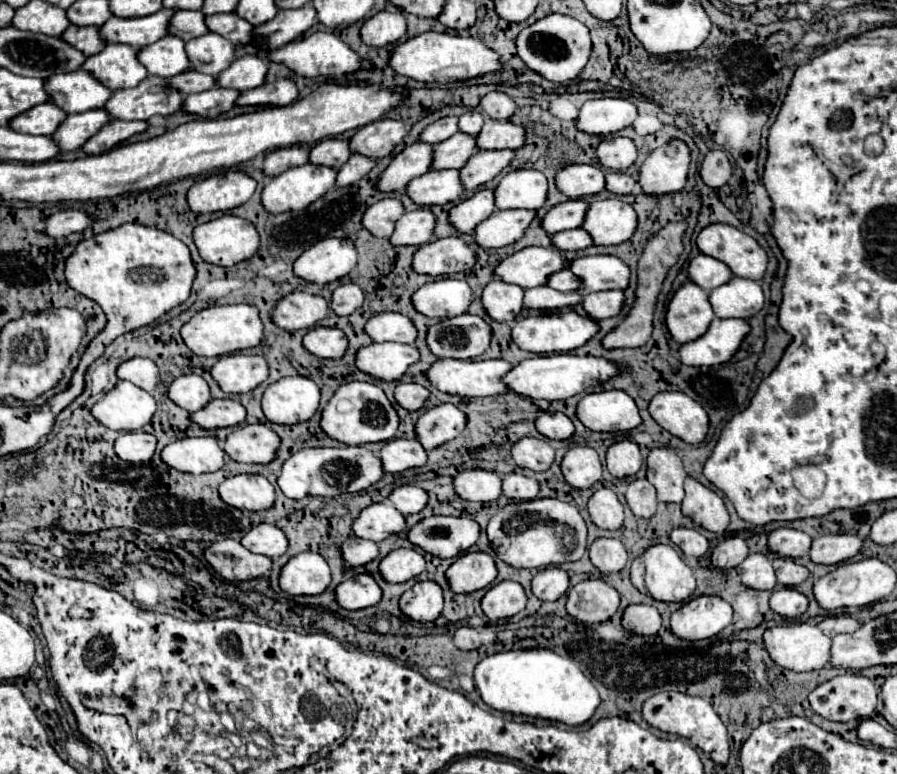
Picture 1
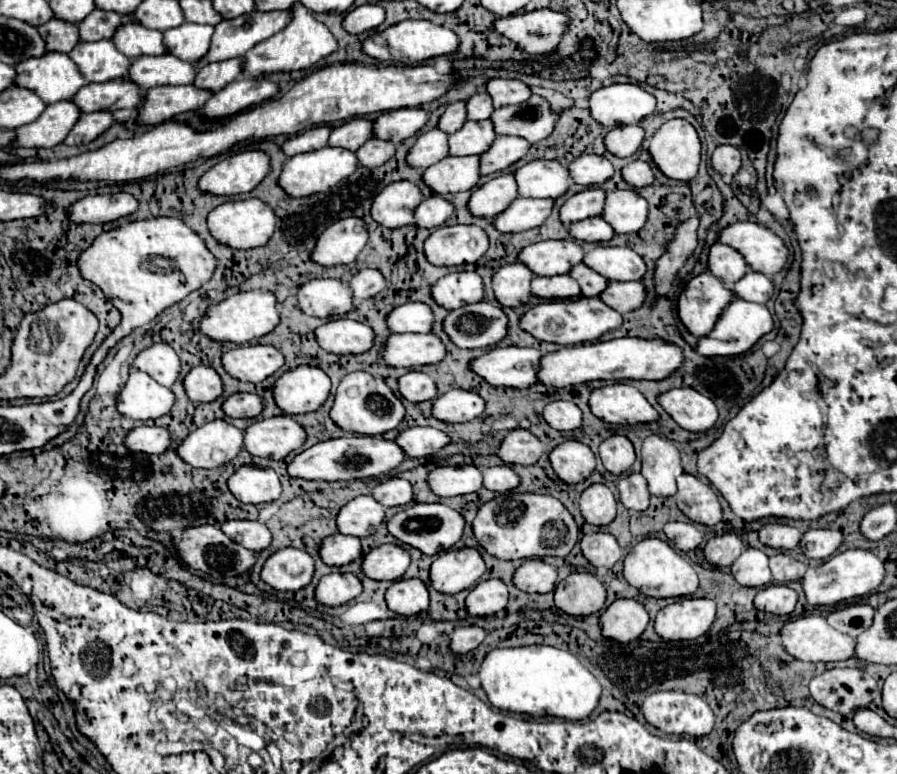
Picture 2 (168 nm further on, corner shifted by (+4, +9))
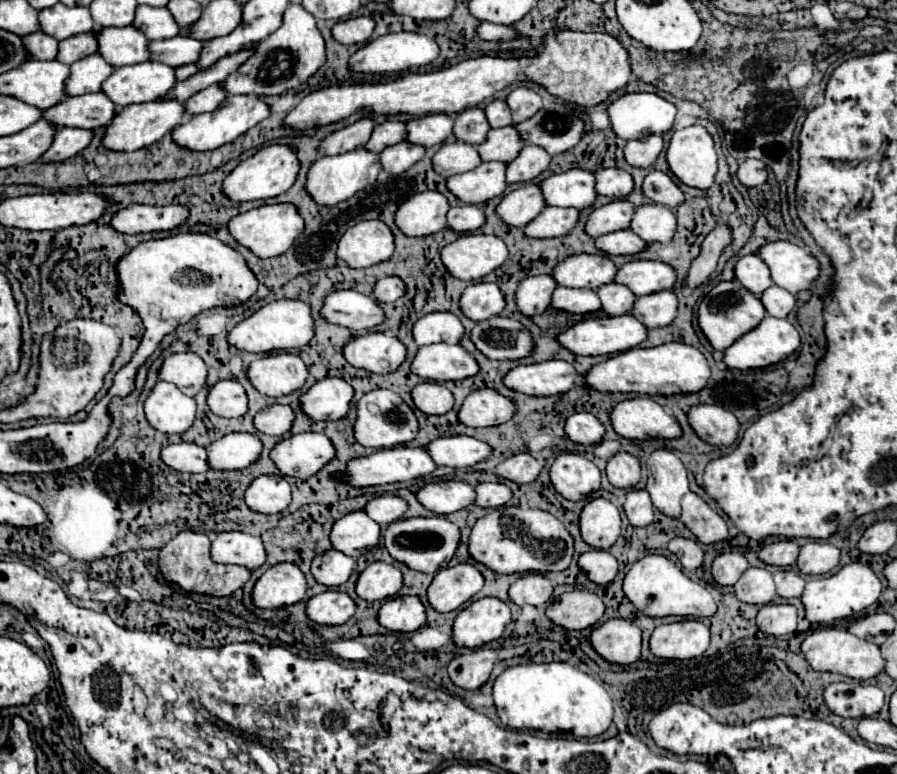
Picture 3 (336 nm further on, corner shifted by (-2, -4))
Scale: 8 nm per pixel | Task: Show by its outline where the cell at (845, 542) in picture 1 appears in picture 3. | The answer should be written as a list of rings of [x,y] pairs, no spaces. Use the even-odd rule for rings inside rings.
[[[807,543],[801,547],[797,567],[805,575],[825,575],[839,565],[839,549],[829,543]]]

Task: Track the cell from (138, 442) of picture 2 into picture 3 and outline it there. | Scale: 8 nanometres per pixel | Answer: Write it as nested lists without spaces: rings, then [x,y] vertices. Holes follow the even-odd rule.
[[[177,443],[161,449],[161,459],[165,465],[181,473],[203,473],[209,469],[207,449],[195,443]]]

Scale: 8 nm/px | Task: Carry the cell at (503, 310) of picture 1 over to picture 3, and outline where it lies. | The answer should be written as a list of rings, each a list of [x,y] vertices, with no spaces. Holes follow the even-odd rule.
[[[537,275],[523,279],[517,287],[517,307],[523,315],[541,315],[551,305],[551,295],[557,281],[551,275]]]

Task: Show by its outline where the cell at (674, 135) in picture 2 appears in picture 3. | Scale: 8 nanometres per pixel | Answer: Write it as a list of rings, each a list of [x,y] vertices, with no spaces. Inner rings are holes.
[[[701,125],[677,129],[667,149],[667,163],[685,185],[709,189],[717,173],[713,137]]]

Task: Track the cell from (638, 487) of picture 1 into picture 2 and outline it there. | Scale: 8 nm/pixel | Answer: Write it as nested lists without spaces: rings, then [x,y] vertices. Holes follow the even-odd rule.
[[[629,474],[617,482],[619,498],[629,510],[647,510],[649,506],[649,490],[647,480],[641,474]]]

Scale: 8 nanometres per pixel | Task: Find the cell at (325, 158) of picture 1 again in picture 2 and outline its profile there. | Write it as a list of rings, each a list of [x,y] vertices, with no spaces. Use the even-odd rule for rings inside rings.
[[[353,118],[353,120],[331,130],[327,146],[337,146],[337,148],[345,148],[345,150],[355,152],[369,138],[371,138],[371,120]]]

